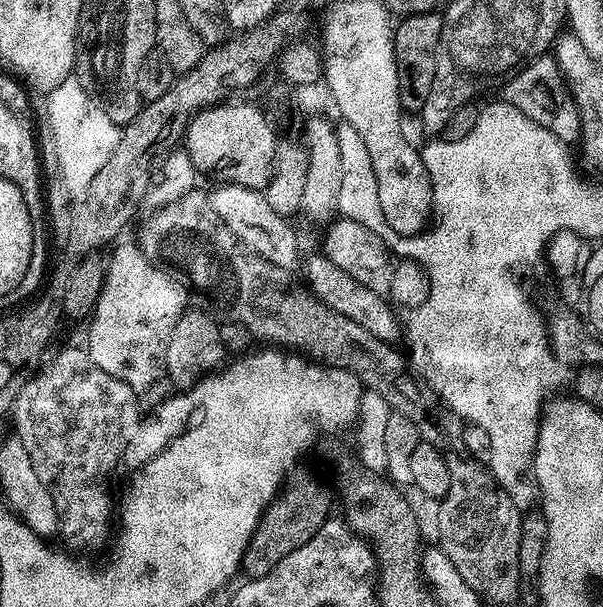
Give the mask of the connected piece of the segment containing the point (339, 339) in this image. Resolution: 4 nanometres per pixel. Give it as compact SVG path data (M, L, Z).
M188 192L178 200L166 202L162 207L164 209L160 213L153 214L144 223L137 244L157 268L169 274L172 281L183 288L194 308L209 314L220 323L245 327L256 342L267 341L263 343L271 347L282 347L287 351L298 351L308 358L321 359L324 366L345 369L356 374L370 392L372 389L381 400L388 401L394 412L403 413L413 419L422 440L442 442L442 431L435 429L435 409L427 402L426 391L415 382L416 374L409 368L408 358L404 354L403 358L392 342L369 335L369 331L353 323L353 319L345 319L345 315L328 309L306 288L303 290L301 286L294 285L291 282L292 274L288 270L269 263L264 257L251 252L246 245L242 245L237 235L233 235L233 231L229 231L227 224L217 215L217 211L213 211L211 198L206 192Z

